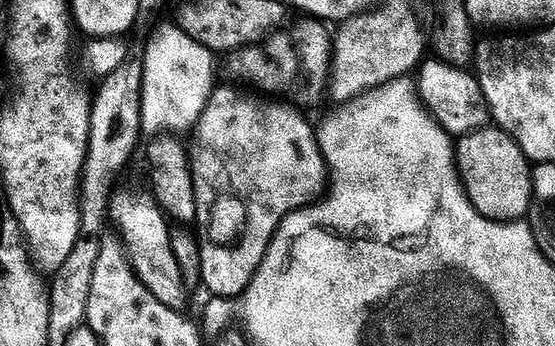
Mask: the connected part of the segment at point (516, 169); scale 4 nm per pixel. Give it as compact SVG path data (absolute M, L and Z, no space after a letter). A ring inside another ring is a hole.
M485 128L465 134L455 143L456 168L468 199L483 218L491 222L518 222L534 206L532 192L533 167L522 148L505 130Z

